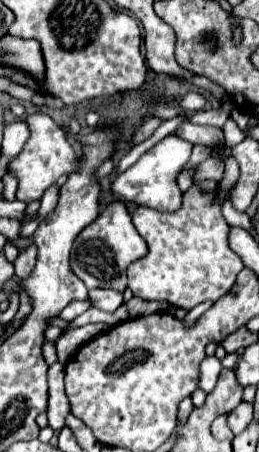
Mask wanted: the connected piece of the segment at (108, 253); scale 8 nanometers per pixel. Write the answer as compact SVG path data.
M112 201L104 207L104 211L98 215L92 225L84 227L82 233L76 237L76 243L72 247L72 257L70 257L70 267L84 281L88 289L96 287L108 287L116 291L126 289L126 267L146 255L146 241L138 235L138 231L132 225L132 219L124 207L122 201Z

